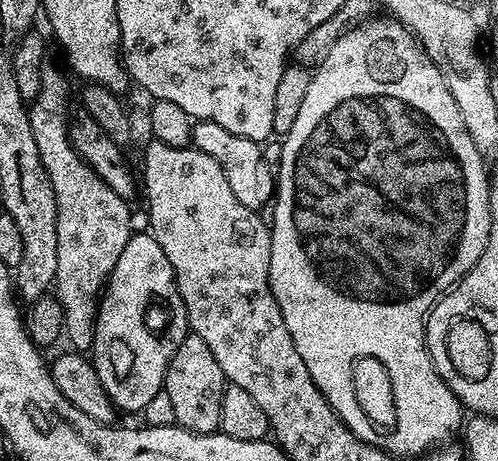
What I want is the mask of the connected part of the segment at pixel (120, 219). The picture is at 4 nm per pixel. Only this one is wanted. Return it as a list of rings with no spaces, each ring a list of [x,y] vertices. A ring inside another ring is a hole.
[[[45,71],[42,90],[31,101],[28,117],[34,130],[34,142],[38,142],[38,154],[46,174],[54,186],[56,209],[58,210],[58,274],[54,285],[55,299],[59,300],[64,314],[63,335],[72,344],[71,347],[81,354],[92,351],[96,333],[96,316],[100,313],[100,297],[107,285],[108,276],[118,262],[118,254],[126,250],[126,242],[134,234],[132,216],[128,213],[129,201],[118,198],[114,190],[102,180],[97,172],[85,162],[76,151],[70,139],[70,116],[68,120],[68,88],[58,73]]]

